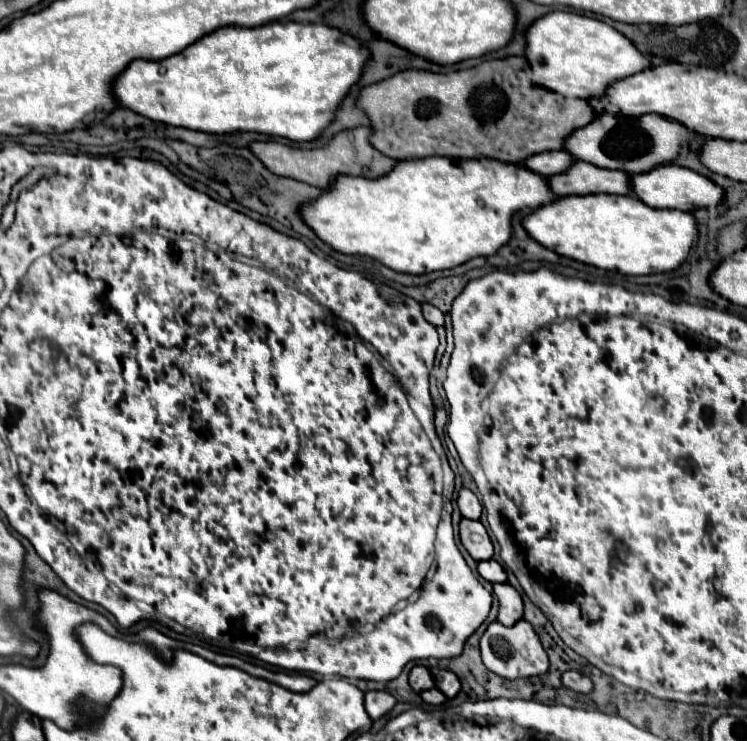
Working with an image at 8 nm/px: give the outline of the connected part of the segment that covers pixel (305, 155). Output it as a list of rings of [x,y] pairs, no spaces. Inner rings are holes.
[[[355,127],[351,131],[341,131],[339,135],[335,135],[335,139],[321,147],[321,149],[295,149],[283,143],[251,143],[253,153],[269,167],[269,171],[273,171],[275,175],[285,175],[285,177],[293,177],[297,181],[327,189],[333,185],[333,181],[339,175],[351,175],[351,177],[365,177],[365,179],[379,179],[387,173],[391,173],[395,169],[395,165],[399,161],[379,153],[369,137],[373,135],[371,127]]]

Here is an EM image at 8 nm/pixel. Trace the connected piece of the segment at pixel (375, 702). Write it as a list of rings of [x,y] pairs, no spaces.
[[[369,691],[365,693],[365,711],[369,713],[369,717],[373,721],[381,719],[383,715],[387,715],[393,705],[395,705],[395,697],[389,695],[389,693],[383,693],[383,691]]]

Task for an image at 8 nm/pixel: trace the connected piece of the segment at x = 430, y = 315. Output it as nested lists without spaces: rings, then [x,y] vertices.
[[[423,303],[421,305],[423,307],[423,317],[431,323],[431,325],[443,325],[443,315],[441,315],[441,311],[437,309],[437,307],[433,307],[433,305],[429,305],[429,303]]]

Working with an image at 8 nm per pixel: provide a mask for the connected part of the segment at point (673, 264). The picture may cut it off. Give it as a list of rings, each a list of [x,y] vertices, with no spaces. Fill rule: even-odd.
[[[633,195],[561,197],[525,217],[523,225],[533,239],[559,255],[623,275],[675,271],[689,259],[699,235],[693,213],[653,209]]]

